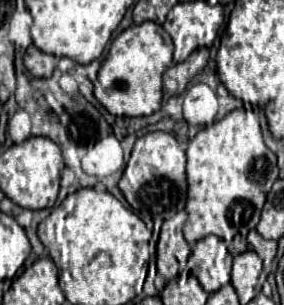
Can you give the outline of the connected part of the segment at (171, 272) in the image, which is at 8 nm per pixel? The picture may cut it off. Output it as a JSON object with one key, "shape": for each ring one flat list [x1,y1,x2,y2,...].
{"shape":[[180,211,174,217,166,219,162,225,157,242,156,266,158,273,166,279,178,277,180,271,186,267,186,259,190,255,190,245,182,237,182,227,186,219,188,213]]}

